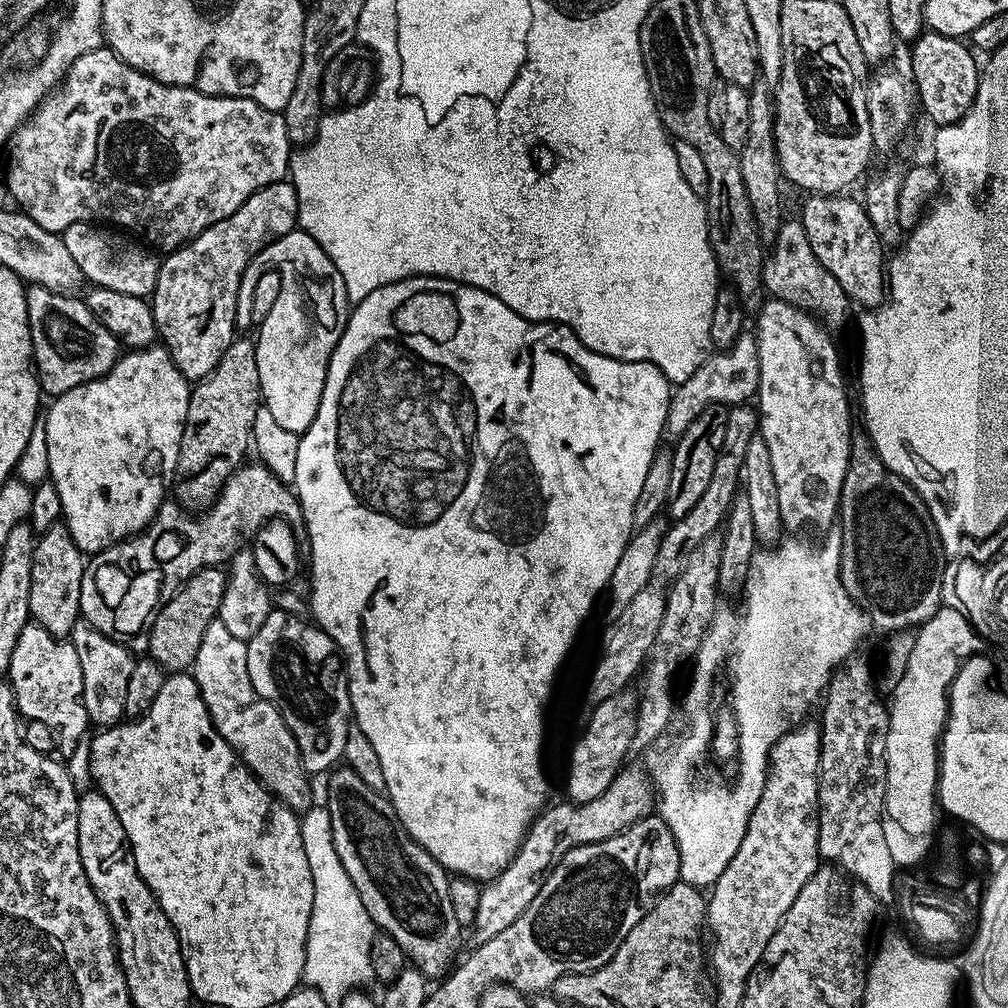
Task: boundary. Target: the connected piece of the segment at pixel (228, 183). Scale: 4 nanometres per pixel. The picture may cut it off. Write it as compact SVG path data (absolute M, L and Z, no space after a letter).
M101 46L82 54L70 65L58 85L58 91L49 95L20 127L11 133L8 150L8 192L20 203L17 205L28 213L28 217L38 222L38 226L42 226L42 230L63 234L75 224L107 222L117 229L127 230L129 233L137 232L132 234L147 242L153 249L161 248L161 253L167 254L175 252L183 244L190 243L195 236L202 234L210 226L222 222L222 218L230 218L230 214L234 214L234 210L238 210L238 206L242 206L242 202L246 202L246 198L250 198L258 190L285 179L290 172L290 157L294 145L288 140L286 122L281 113L266 110L258 106L258 102L241 96L207 96L194 88L174 88L170 84L163 84L122 62L111 48Z

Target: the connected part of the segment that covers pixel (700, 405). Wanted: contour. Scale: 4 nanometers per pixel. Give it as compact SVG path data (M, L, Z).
M743 332L737 337L731 348L709 355L702 366L686 382L673 389L668 401L667 422L665 424L667 435L679 438L696 417L710 405L741 405L749 401L748 398L752 397L753 399L759 391L760 372L756 335L752 332Z

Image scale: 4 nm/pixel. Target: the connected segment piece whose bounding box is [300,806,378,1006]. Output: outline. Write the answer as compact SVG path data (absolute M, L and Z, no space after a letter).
M327 806L316 807L309 807L300 816L302 847L306 850L310 878L314 878L314 910L310 914L302 980L307 987L315 988L318 994L322 994L322 998L326 998L329 1006L340 1006L352 992L368 986L364 984L373 983L372 943L376 940L378 929L373 924L370 914L366 914L366 906L362 906L362 898L358 898L358 890L354 890L354 882L350 882L350 874L346 874L346 866L342 866L342 858L338 858L338 850L334 846L334 822L330 822L330 810Z

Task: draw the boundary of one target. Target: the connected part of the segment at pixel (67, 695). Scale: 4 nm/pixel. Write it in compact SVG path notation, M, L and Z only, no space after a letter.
M29 622L18 638L18 646L14 646L14 658L10 658L7 679L12 685L17 712L25 721L37 720L38 723L53 728L60 739L59 755L67 758L76 745L85 739L84 731L90 728L82 696L82 665L78 662L78 650L74 650L71 639L52 636L40 624Z

